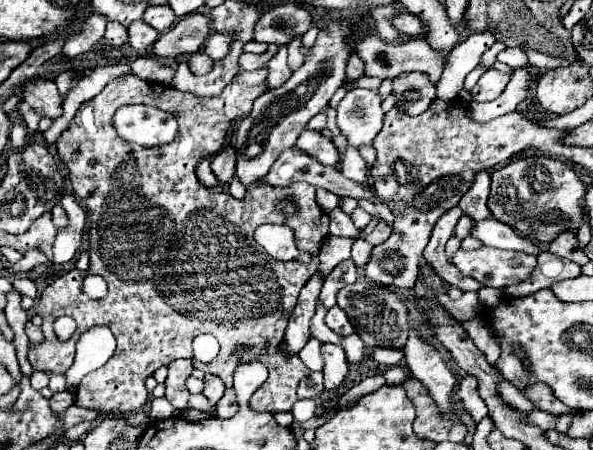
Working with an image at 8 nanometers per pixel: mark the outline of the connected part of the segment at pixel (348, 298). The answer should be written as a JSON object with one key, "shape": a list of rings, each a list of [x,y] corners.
{"shape":[[[360,279],[354,285],[346,285],[338,293],[338,307],[344,309],[348,315],[352,327],[360,335],[366,347],[390,347],[390,349],[402,349],[408,341],[408,307],[402,303],[402,299],[388,291],[386,287],[380,287],[368,279]]]}

